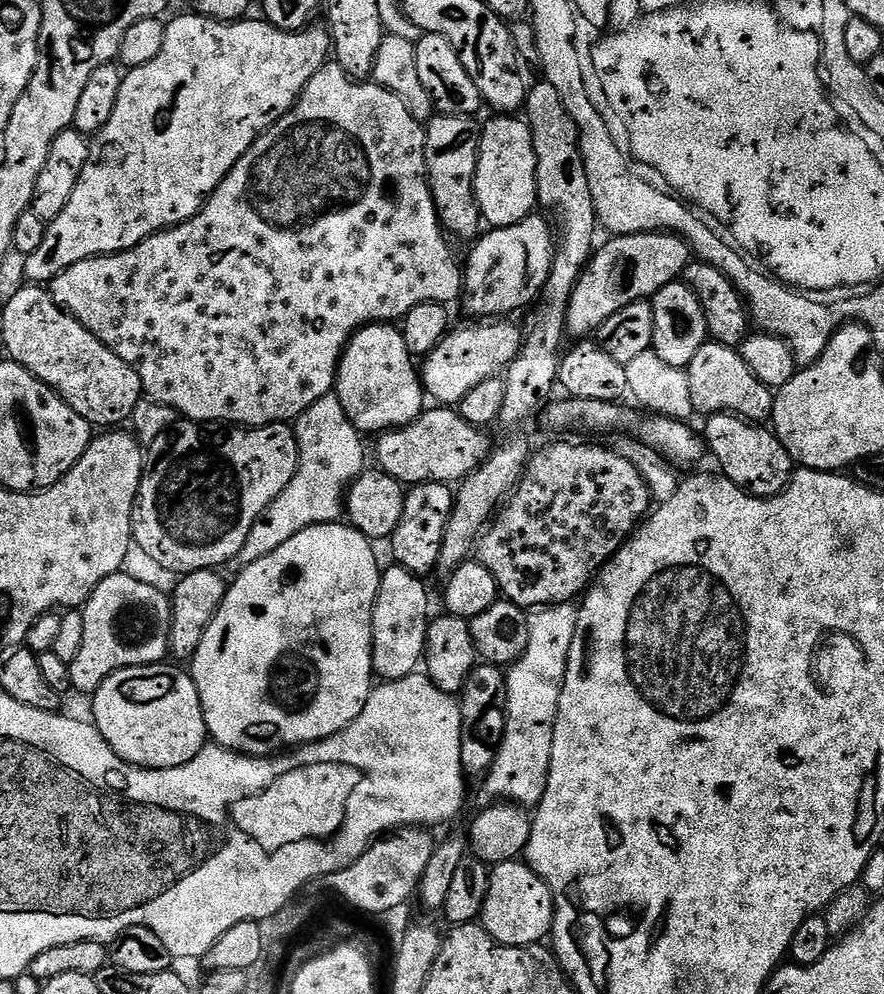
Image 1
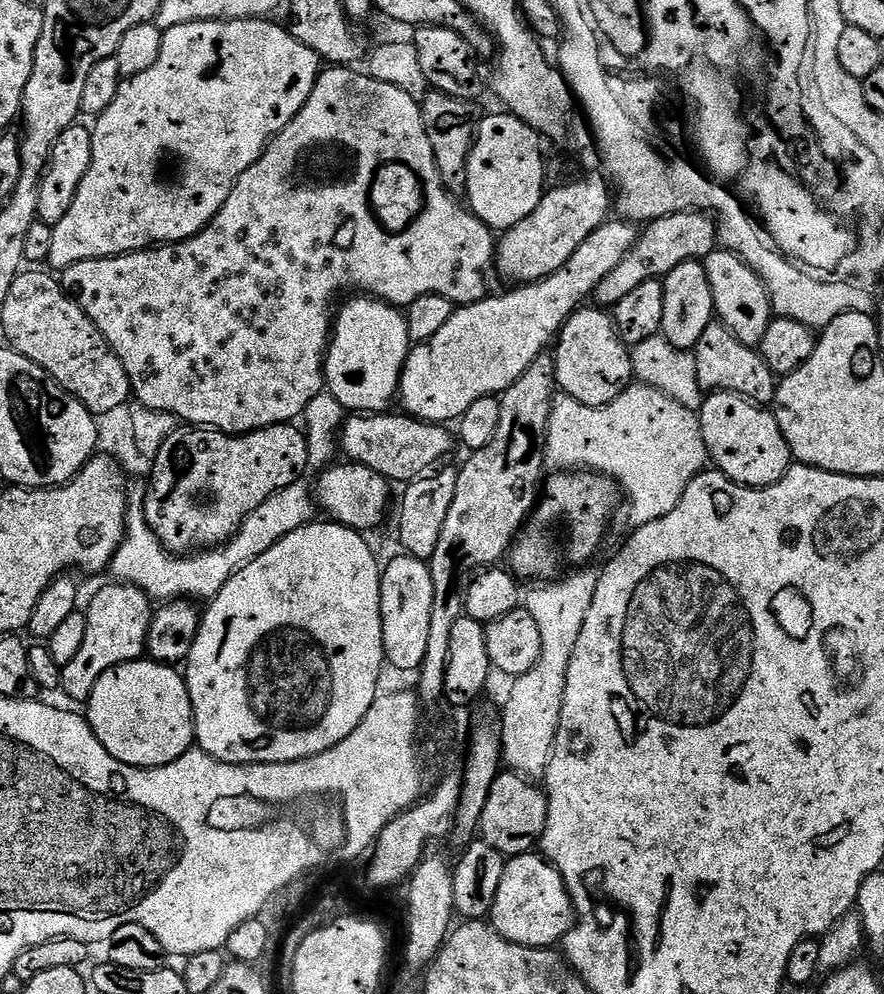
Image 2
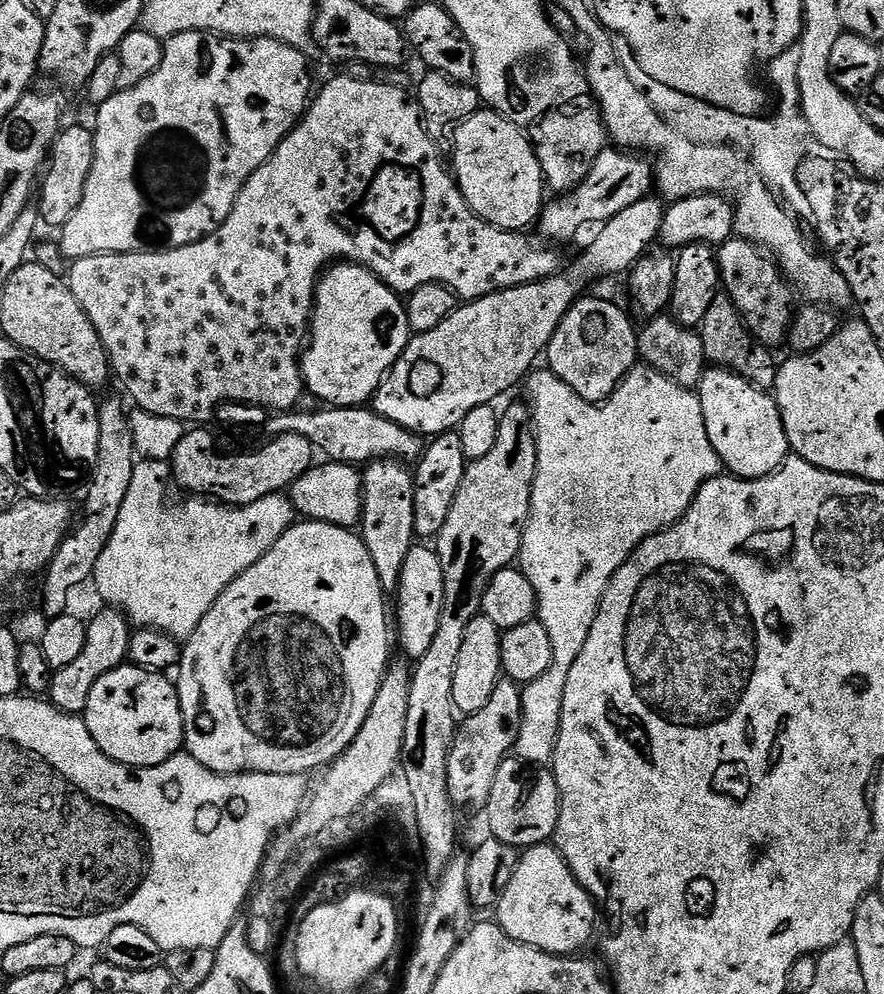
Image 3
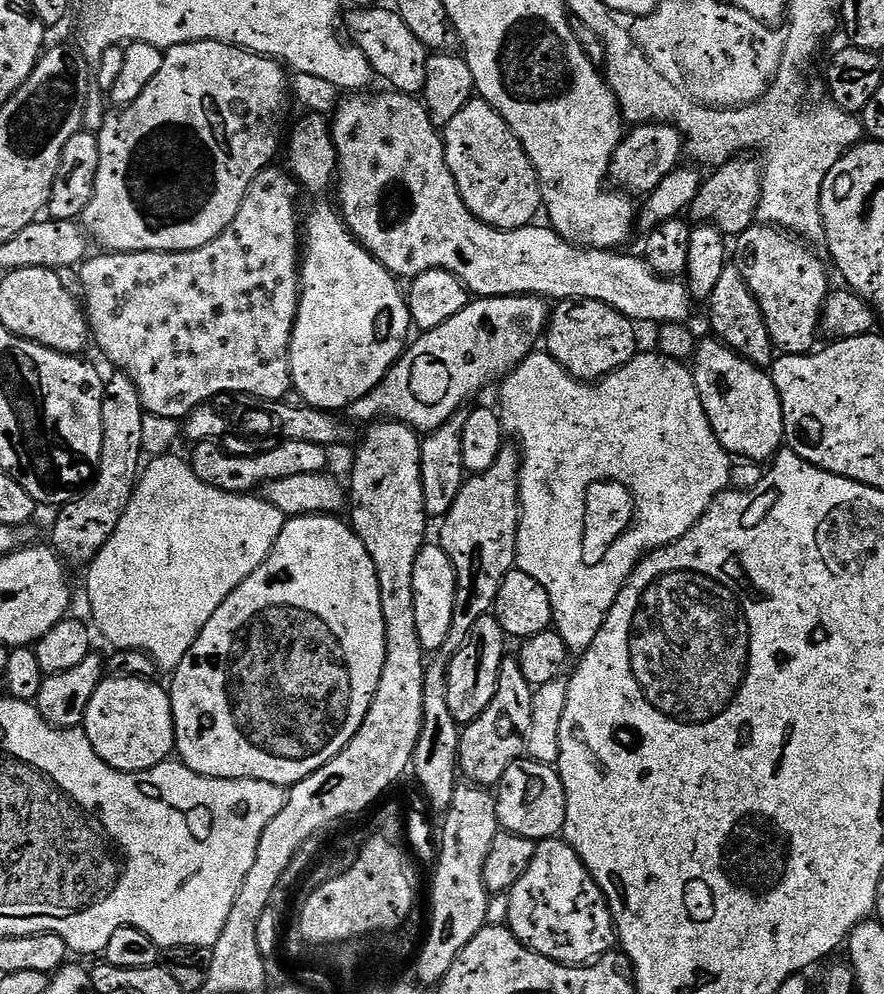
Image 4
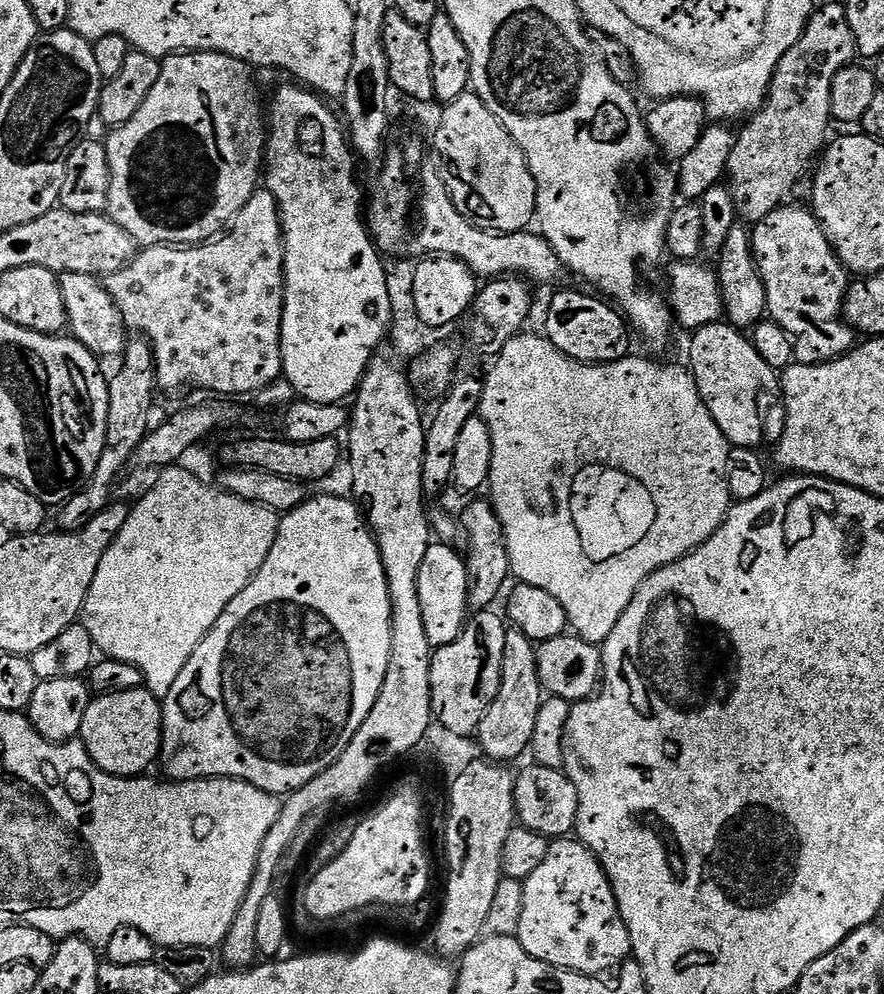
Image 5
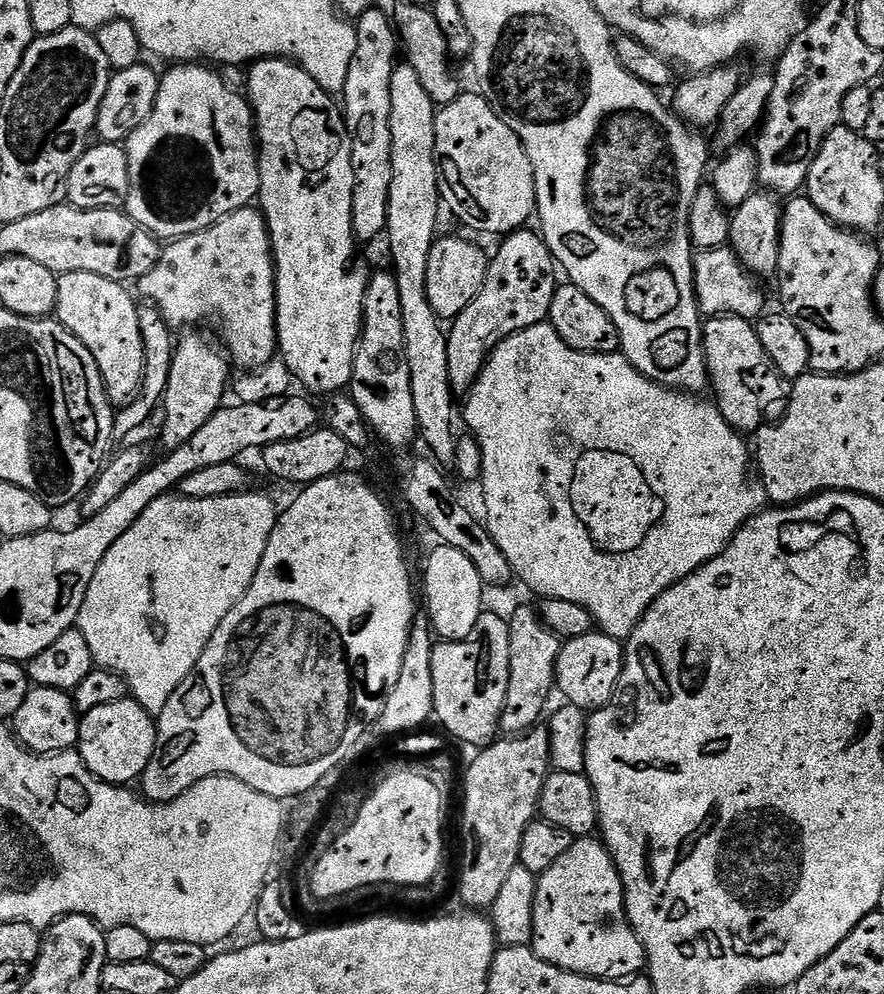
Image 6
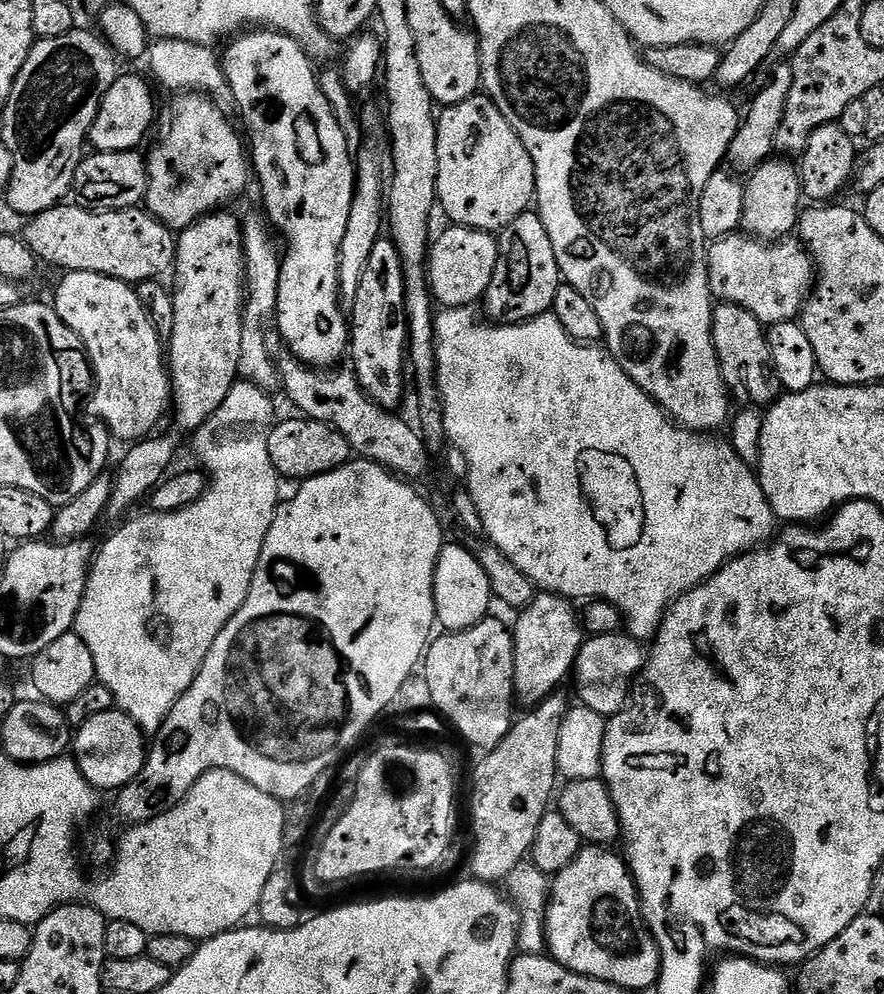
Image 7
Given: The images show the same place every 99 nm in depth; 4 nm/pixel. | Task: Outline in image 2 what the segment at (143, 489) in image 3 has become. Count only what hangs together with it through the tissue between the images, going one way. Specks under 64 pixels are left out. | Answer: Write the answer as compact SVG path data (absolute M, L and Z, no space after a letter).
M297 482L290 488L282 488L275 492L269 500L262 502L262 506L258 506L258 510L251 512L244 520L244 525L228 543L195 554L169 553L160 543L160 539L152 533L144 517L145 493L133 491L128 506L128 529L124 531L124 541L120 543L120 548L111 562L110 572L116 575L113 577L117 581L141 588L156 602L171 602L181 598L210 602L222 590L222 586L226 586L226 582L235 572L266 554L266 550L270 550L270 546L286 538L286 534L294 534L294 530L313 523L314 496L302 485L303 483Z

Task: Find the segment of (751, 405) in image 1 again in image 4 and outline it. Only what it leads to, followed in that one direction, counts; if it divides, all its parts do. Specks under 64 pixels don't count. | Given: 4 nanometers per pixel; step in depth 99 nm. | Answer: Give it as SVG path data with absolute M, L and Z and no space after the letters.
M730 262L722 270L714 294L706 301L708 320L712 323L711 335L730 346L742 358L746 358L755 368L771 369L774 359L772 335L766 326L766 318L762 318L762 306L758 306L758 298L746 286L746 278L742 278L740 267Z

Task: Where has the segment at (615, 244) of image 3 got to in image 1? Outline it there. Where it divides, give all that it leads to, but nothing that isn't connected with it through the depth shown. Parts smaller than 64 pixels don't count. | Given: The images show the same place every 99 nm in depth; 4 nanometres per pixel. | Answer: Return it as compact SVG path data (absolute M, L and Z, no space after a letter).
M496 318L493 320L476 320L468 322L458 328L453 327L444 337L442 342L423 361L421 379L427 395L436 398L437 403L444 406L459 405L460 400L474 388L489 379L497 377L504 369L507 369L515 356L520 355L522 343L522 328L508 318Z

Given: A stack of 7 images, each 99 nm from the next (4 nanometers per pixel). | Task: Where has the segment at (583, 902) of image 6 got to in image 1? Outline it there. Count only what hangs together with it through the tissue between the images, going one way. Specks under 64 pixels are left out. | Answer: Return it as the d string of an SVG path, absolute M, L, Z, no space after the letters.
M523 859L491 865L490 890L480 911L483 924L499 944L530 948L547 941L552 935L554 898L550 886Z

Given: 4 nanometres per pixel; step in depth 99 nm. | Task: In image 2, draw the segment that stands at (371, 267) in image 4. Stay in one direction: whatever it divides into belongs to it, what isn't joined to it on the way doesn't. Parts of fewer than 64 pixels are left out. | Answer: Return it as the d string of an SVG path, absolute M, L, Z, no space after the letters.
M367 294L357 297L335 313L332 339L324 357L326 388L349 413L384 414L400 391L400 378L410 351L408 322L399 307Z

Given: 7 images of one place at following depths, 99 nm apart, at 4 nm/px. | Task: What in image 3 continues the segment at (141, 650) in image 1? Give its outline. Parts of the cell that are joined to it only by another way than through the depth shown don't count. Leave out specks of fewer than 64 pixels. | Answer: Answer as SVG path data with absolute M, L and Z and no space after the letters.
M119 610L104 611L108 612L100 612L93 620L87 621L88 633L82 654L78 654L70 666L55 669L52 673L52 685L48 687L47 695L51 704L61 712L82 714L86 710L90 690L94 690L94 682L102 678L102 674L121 667L128 659L128 643L132 637L129 621Z

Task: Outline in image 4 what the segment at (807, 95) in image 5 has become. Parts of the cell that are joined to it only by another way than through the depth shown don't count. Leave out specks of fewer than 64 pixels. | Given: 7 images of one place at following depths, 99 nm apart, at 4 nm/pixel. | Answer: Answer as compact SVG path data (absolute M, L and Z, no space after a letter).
M733 158L715 169L712 177L705 179L698 190L698 198L694 198L690 209L693 221L712 224L725 237L741 236L747 228L757 223L756 211L760 205L762 194L762 168L759 163L748 158Z

